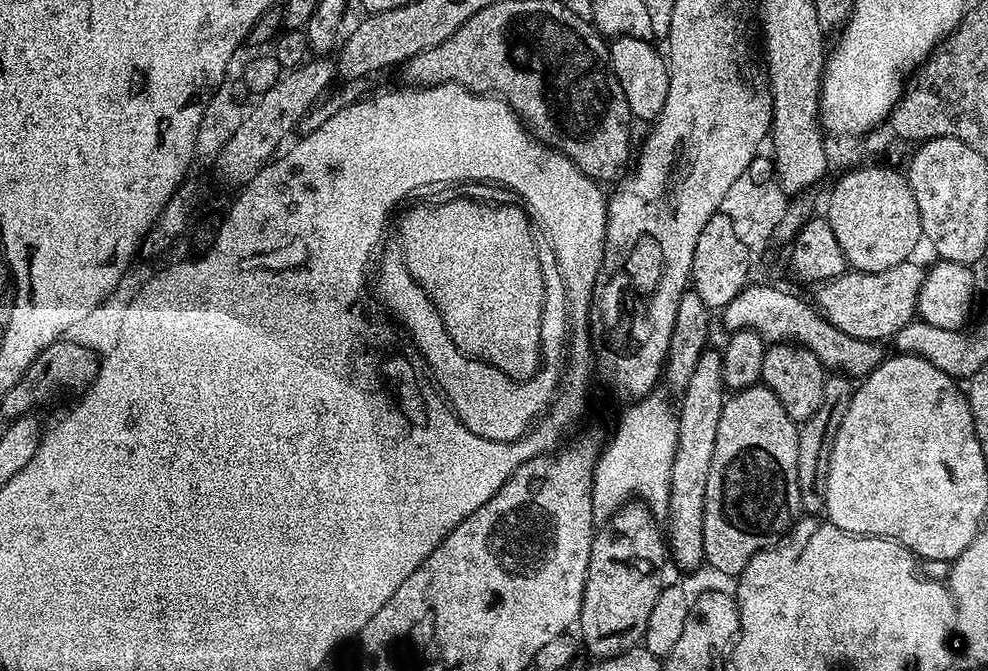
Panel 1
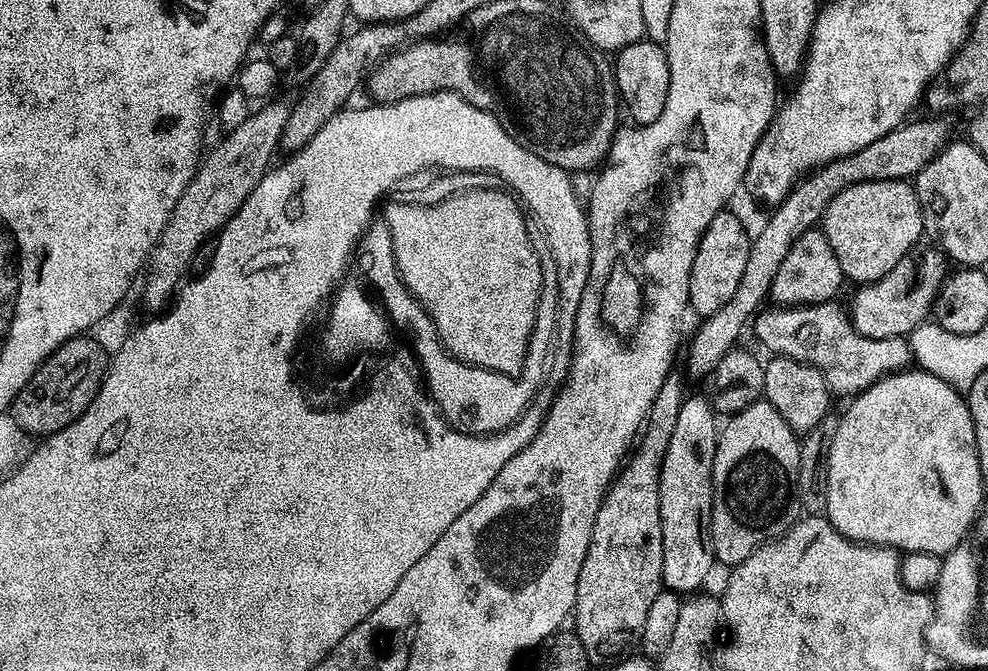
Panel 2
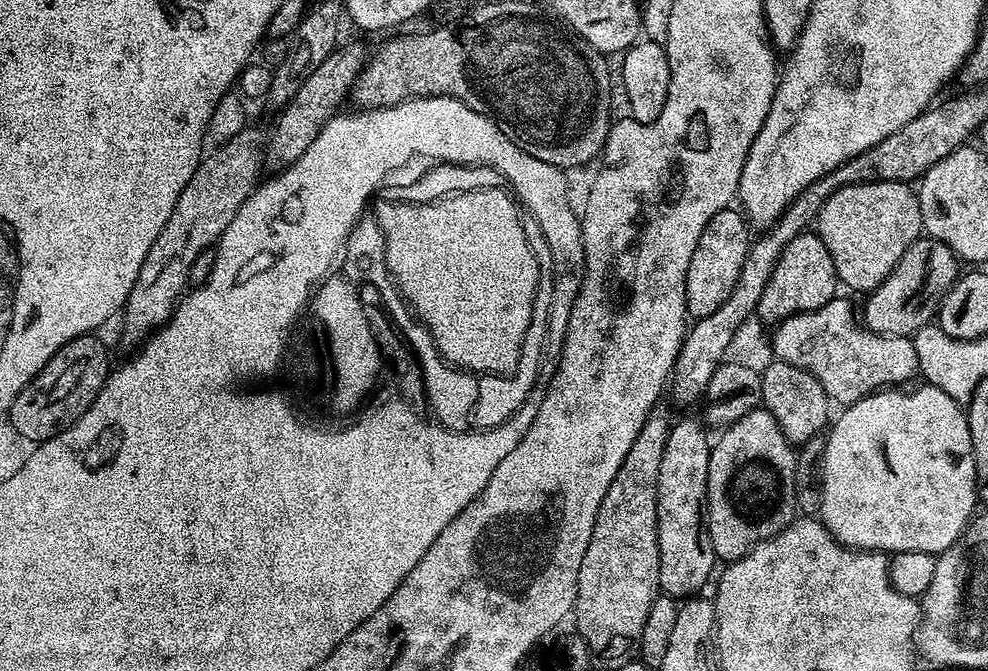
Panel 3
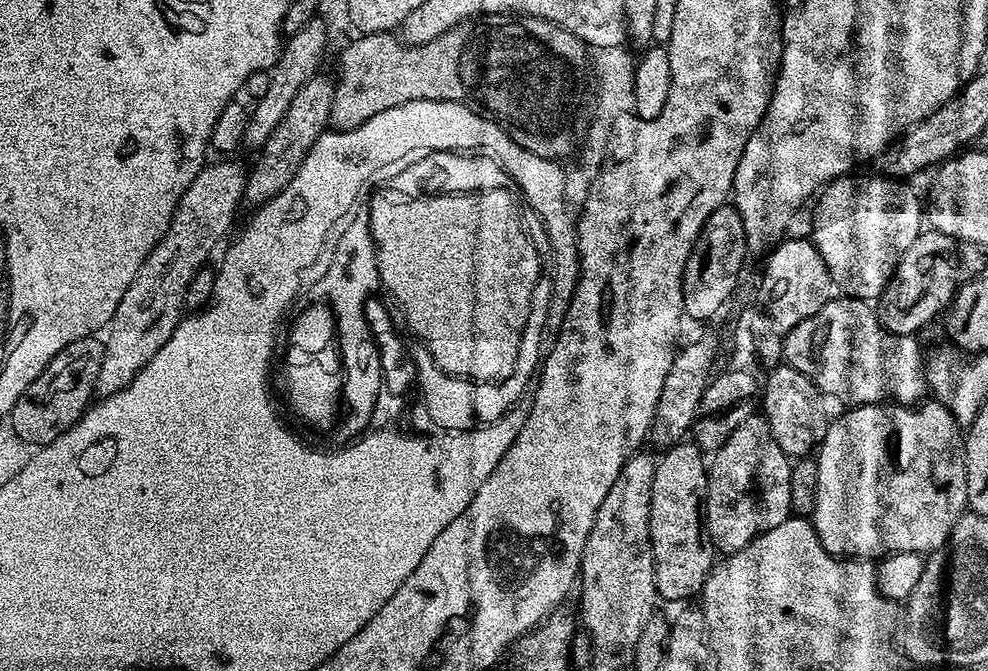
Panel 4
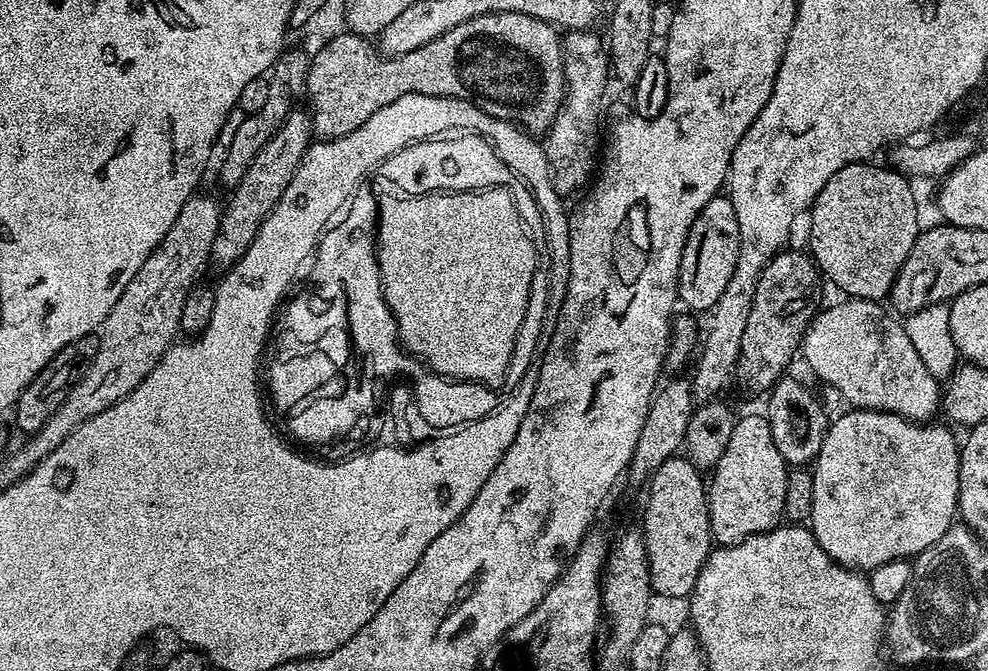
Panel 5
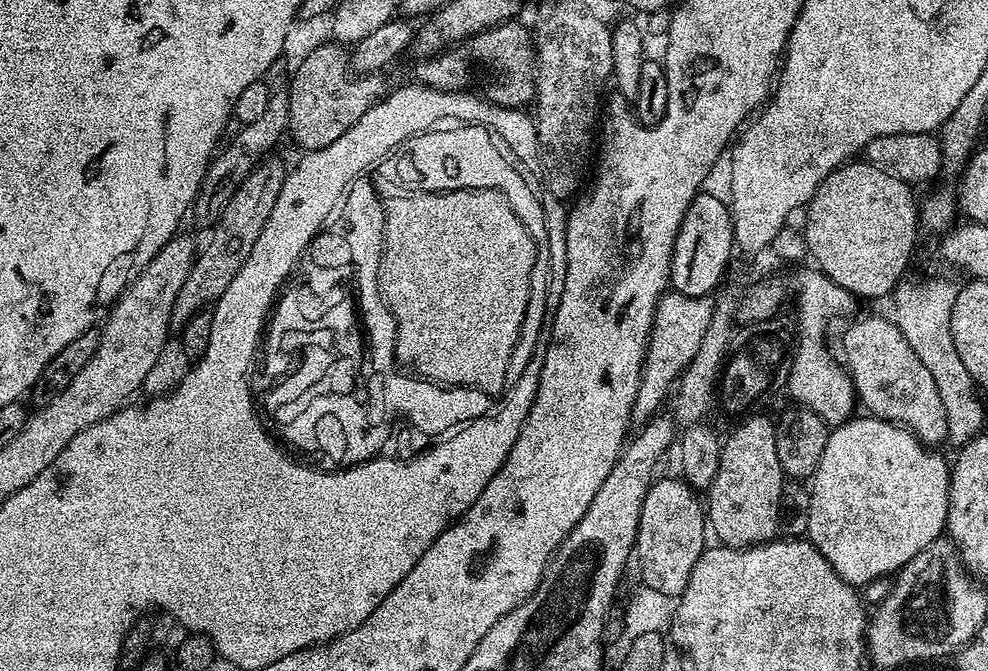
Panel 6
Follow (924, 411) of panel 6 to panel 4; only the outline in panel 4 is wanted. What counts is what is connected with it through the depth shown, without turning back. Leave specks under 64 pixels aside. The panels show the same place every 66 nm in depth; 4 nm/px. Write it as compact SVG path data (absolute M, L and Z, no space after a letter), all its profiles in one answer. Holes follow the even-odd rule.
M841 295L826 302L826 306L818 310L818 314L798 322L798 326L790 330L790 334L784 339L783 363L806 374L806 378L815 380L817 388L825 397L837 396L838 399L845 400L845 405L848 406L885 402L912 406L923 401L929 391L926 356L925 353L920 353L918 341L916 336L903 336L886 330L880 323L877 309L869 301Z

